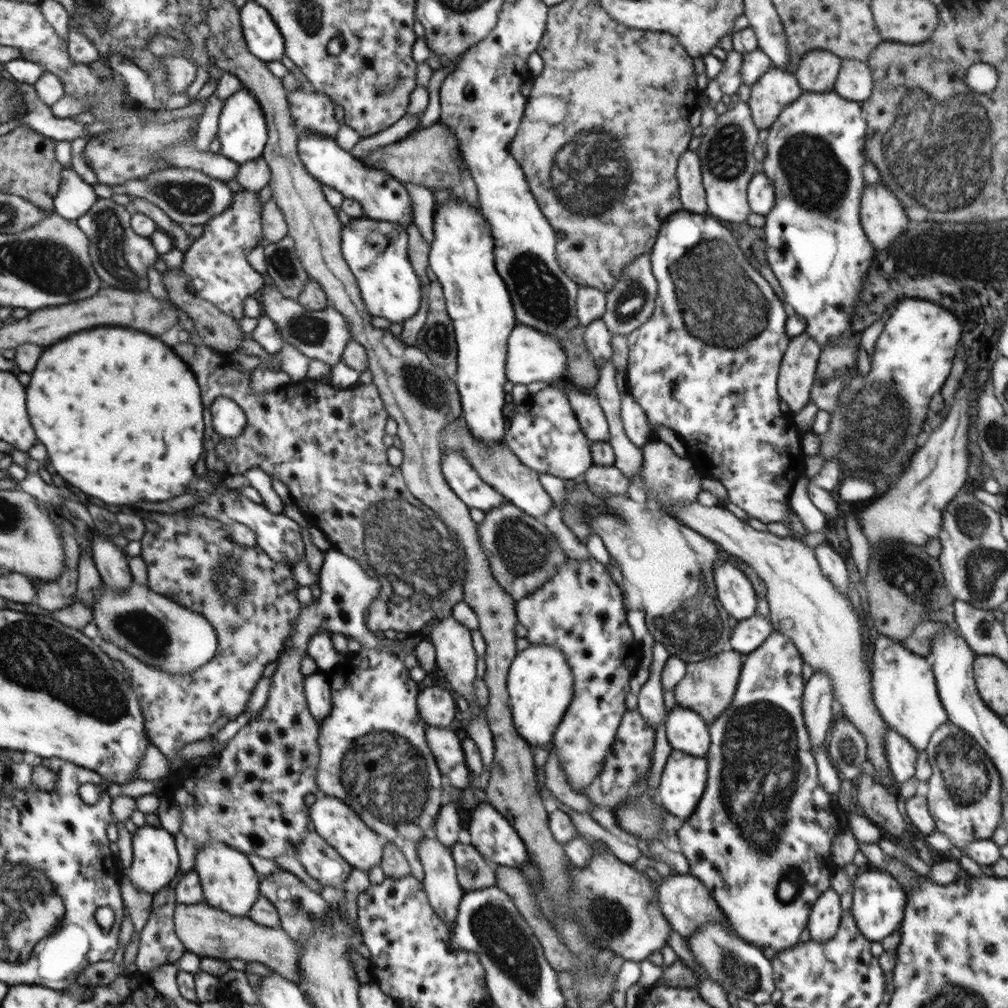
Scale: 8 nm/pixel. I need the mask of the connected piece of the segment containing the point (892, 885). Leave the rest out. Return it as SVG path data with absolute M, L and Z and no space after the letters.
M867 871L857 876L853 883L852 916L864 938L870 942L883 941L900 928L907 903L907 893L901 884L888 872Z

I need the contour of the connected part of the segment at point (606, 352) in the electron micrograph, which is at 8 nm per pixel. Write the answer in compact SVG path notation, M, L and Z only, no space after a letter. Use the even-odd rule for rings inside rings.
M601 318L584 327L583 341L598 369L604 366L607 360L611 360L613 346L610 340L612 337L613 335Z

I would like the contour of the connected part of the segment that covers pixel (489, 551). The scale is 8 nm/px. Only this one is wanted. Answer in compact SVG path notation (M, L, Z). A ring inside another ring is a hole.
M506 502L502 508L494 508L485 515L480 524L476 523L478 542L485 552L494 581L515 601L538 590L546 580L550 580L549 576L553 575L556 566L568 560L555 538L552 540L546 525L512 503Z

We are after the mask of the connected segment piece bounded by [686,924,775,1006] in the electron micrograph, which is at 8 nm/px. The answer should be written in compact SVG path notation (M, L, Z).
M706 924L686 939L696 963L706 971L706 975L738 999L750 1000L753 1004L764 1005L771 1002L775 991L773 967L758 947L746 944L736 936L730 936L722 924Z

